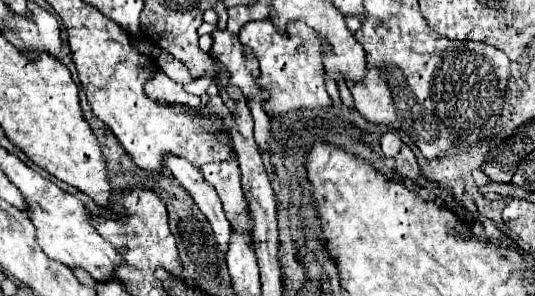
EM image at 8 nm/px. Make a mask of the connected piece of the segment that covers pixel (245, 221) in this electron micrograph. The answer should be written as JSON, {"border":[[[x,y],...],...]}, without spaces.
{"border":[[[231,157],[229,161],[207,163],[201,167],[201,173],[209,183],[215,185],[231,225],[251,235],[251,213],[249,213],[249,205],[245,201],[243,189],[239,185],[241,177],[239,177],[239,165],[235,157]]]}

